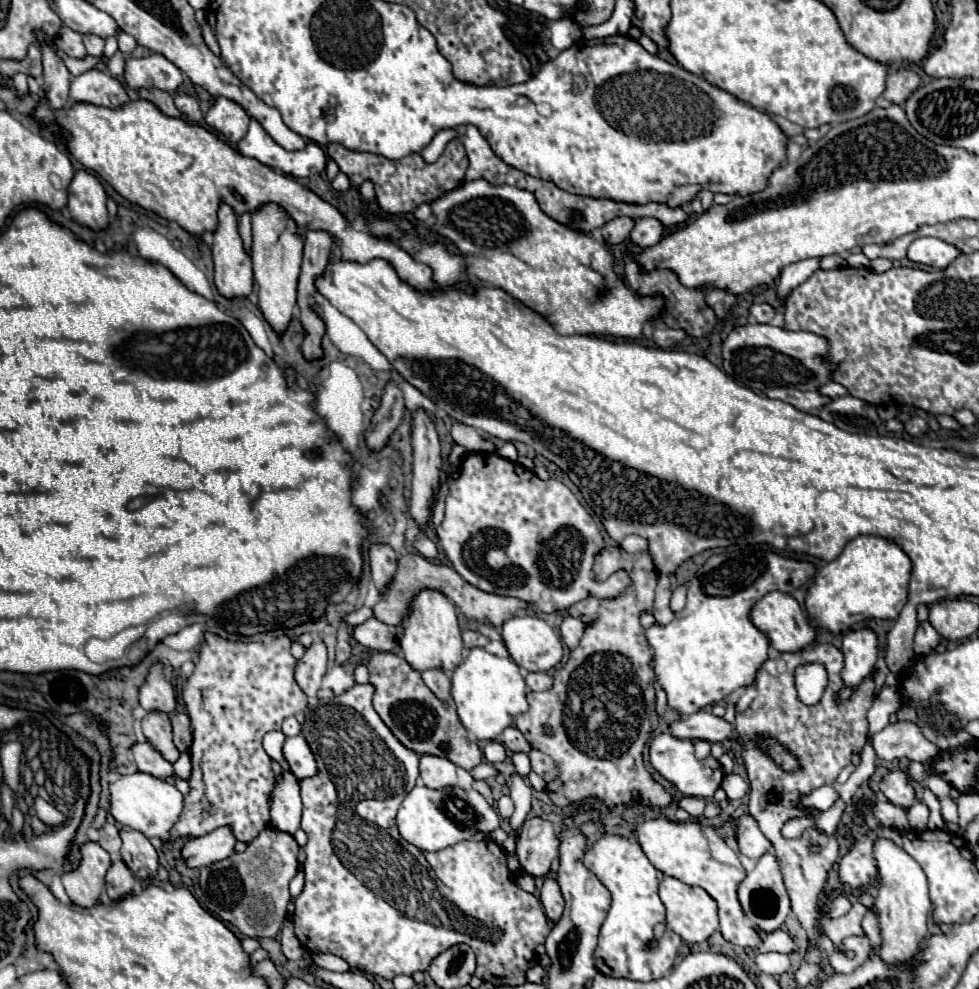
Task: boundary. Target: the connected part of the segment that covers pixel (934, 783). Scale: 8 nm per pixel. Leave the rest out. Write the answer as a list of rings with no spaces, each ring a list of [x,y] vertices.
[[[934,775],[934,777],[930,777],[928,779],[928,787],[932,789],[932,793],[934,795],[938,795],[938,797],[946,797],[948,795],[948,791],[952,789],[950,787],[950,783],[946,783],[944,779],[938,779],[938,775]]]

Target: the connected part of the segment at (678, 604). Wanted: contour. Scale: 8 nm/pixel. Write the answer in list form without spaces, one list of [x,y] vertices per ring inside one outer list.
[[[686,585],[674,589],[674,593],[672,593],[672,601],[670,601],[670,607],[672,607],[674,613],[678,613],[678,609],[682,609],[684,603],[686,603]]]

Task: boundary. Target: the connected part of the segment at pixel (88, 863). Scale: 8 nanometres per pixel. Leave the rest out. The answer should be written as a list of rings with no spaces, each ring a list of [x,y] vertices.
[[[98,843],[82,845],[82,863],[76,871],[62,875],[62,883],[70,901],[78,907],[94,907],[100,903],[106,887],[106,871],[110,869],[110,855]]]

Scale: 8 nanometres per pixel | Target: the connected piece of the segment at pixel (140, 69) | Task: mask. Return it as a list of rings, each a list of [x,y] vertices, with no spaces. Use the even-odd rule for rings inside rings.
[[[152,53],[150,57],[142,57],[142,59],[128,57],[124,77],[126,77],[128,87],[132,89],[156,87],[168,93],[176,91],[184,79],[182,71],[160,53]]]

